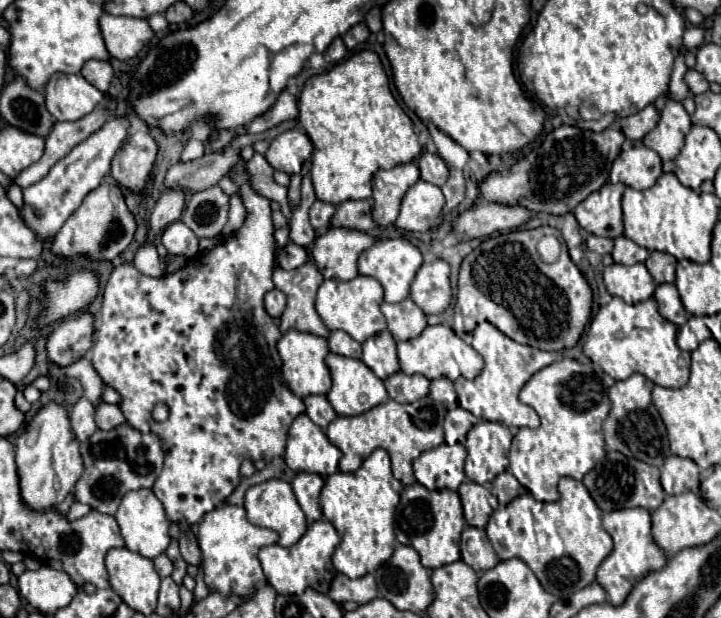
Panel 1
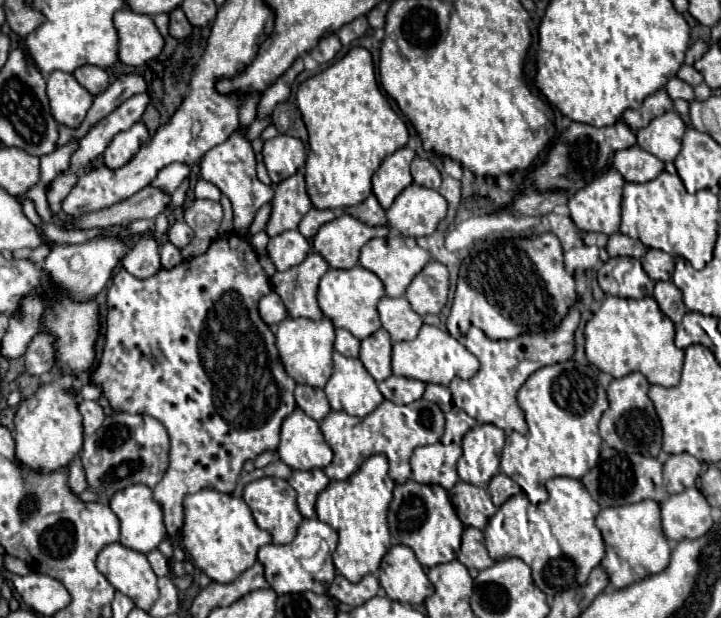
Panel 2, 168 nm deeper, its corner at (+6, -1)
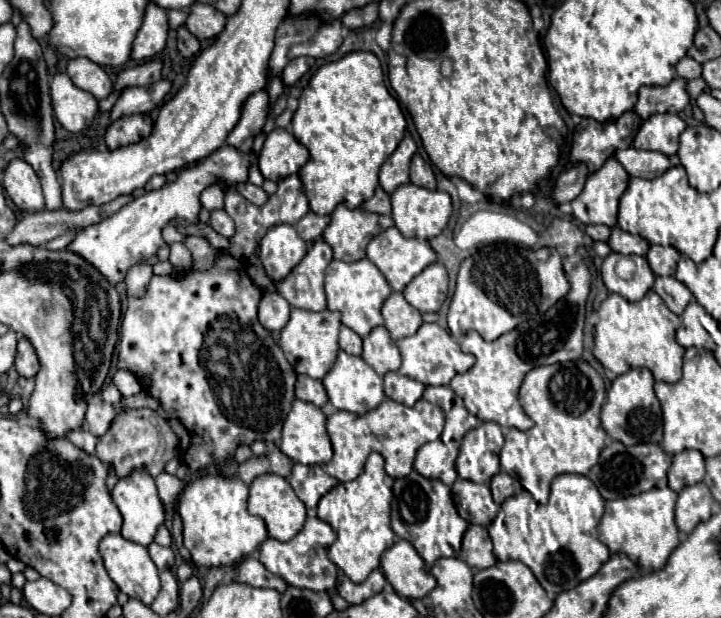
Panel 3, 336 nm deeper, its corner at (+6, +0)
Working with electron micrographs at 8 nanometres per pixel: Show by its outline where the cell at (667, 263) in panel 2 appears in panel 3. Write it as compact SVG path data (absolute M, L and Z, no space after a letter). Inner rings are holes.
M650 246L646 260L656 276L672 276L680 260L680 252L672 246Z

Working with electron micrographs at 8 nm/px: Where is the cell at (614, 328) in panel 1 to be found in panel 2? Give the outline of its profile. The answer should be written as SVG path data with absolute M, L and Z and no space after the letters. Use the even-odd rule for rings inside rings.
M608 295L586 323L584 339L588 361L614 379L638 371L646 375L652 385L674 387L680 381L684 351L674 345L674 323L660 311L652 297L624 299Z

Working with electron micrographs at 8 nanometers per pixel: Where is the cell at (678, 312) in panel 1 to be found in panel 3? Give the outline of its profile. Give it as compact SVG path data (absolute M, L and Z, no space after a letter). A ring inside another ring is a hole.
M658 276L656 278L656 284L654 284L654 292L668 304L668 308L674 312L674 314L682 314L686 310L686 306L692 302L692 294L690 290L678 282L674 276Z

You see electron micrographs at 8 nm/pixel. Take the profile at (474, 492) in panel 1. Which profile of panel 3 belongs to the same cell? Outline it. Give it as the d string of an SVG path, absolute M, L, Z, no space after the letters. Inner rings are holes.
M458 478L452 484L452 496L458 514L470 524L488 526L498 514L498 506L494 504L490 488L486 484Z

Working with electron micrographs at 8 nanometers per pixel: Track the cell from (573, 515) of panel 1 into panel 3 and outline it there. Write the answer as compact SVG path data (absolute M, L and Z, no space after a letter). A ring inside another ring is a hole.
M560 474L552 482L552 492L546 506L536 504L526 490L522 490L514 498L508 498L500 506L498 518L488 526L490 538L494 542L494 556L498 560L524 562L534 572L534 576L548 594L560 594L564 590L572 590L586 578L594 576L600 570L600 566L610 558L608 546L598 540L596 526L602 514L604 514L604 498L598 494L598 488L594 486L594 482L590 482L590 478L582 474Z

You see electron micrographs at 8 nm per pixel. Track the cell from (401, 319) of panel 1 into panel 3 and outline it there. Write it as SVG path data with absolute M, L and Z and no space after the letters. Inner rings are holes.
M392 292L390 298L384 302L382 316L394 340L412 336L422 326L422 314L414 306L410 306L400 292Z

